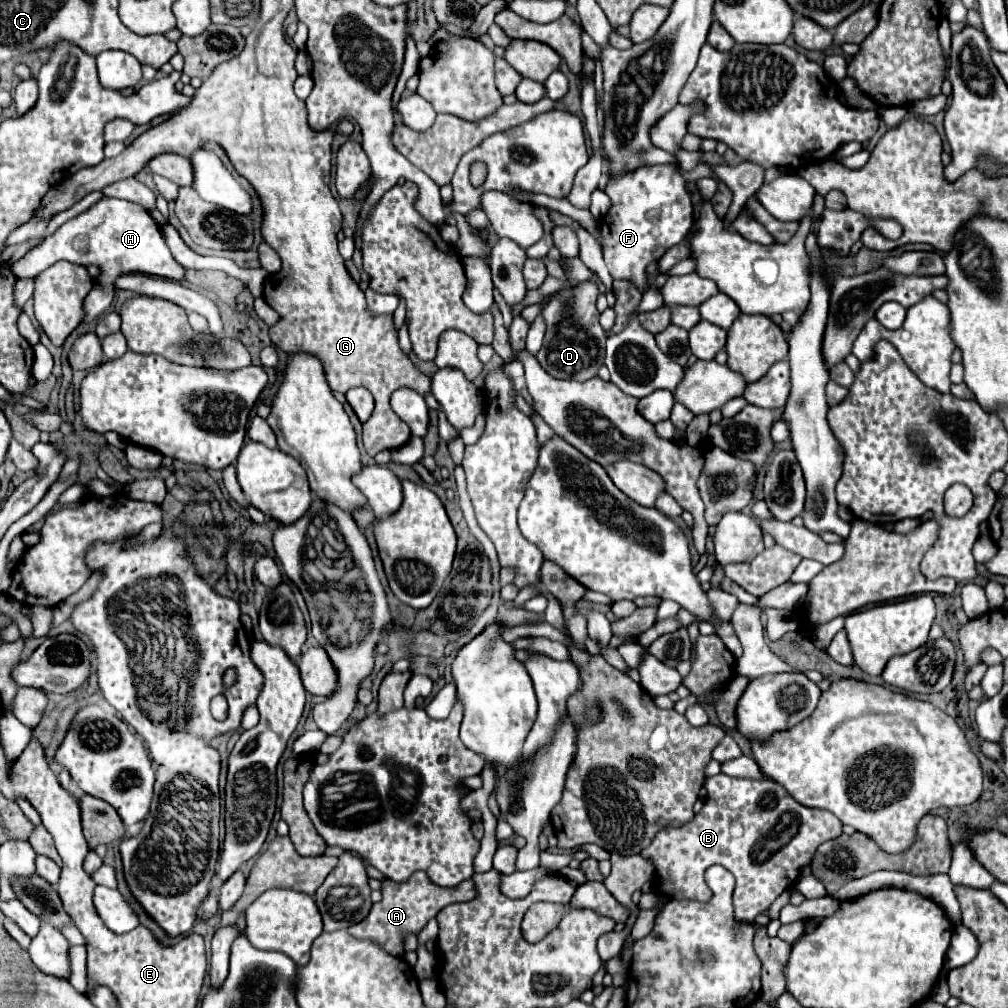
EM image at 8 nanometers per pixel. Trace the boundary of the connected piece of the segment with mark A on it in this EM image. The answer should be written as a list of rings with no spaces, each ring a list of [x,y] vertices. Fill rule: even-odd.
[[[415,872],[407,882],[401,882],[401,884],[385,880],[381,892],[383,892],[383,900],[379,904],[373,904],[369,916],[363,922],[359,922],[353,928],[349,928],[349,934],[357,936],[357,938],[371,938],[371,940],[379,942],[393,956],[403,956],[405,938],[409,934],[417,936],[421,932],[421,928],[425,928],[425,924],[433,916],[437,916],[439,910],[443,910],[449,904],[459,902],[459,898],[461,898],[461,902],[469,902],[477,894],[473,878],[461,882],[455,888],[441,888],[441,886],[435,886],[425,876],[425,872]]]

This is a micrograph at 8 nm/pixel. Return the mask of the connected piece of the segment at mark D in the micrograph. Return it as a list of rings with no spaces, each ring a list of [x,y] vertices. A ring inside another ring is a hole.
[[[583,282],[579,288],[565,288],[557,292],[553,300],[545,304],[543,316],[547,322],[547,334],[535,358],[553,378],[585,382],[597,376],[597,370],[603,366],[607,336],[599,324],[599,312],[595,308],[597,296],[597,286],[593,282]]]

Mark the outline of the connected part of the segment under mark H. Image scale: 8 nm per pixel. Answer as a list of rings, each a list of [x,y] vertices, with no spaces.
[[[103,196],[89,210],[85,210],[83,214],[65,222],[39,248],[27,252],[25,258],[15,262],[11,266],[11,270],[19,278],[33,278],[35,274],[49,268],[57,260],[75,262],[81,266],[97,264],[101,268],[101,282],[95,286],[95,292],[91,292],[85,298],[85,320],[83,322],[97,318],[111,306],[113,296],[115,296],[113,282],[121,274],[147,274],[147,276],[159,276],[159,278],[167,278],[167,280],[185,278],[185,268],[181,268],[173,260],[173,256],[161,236],[161,228],[155,224],[155,220],[149,216],[149,212],[135,202],[109,198],[109,196]]]

